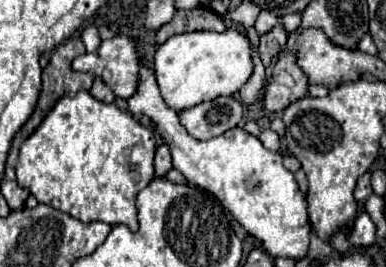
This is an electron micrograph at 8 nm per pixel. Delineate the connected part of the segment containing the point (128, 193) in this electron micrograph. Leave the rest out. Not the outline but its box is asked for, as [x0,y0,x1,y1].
[16,91,156,231]

